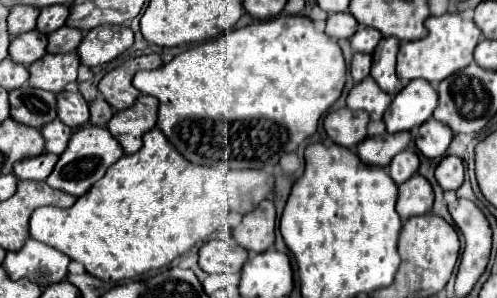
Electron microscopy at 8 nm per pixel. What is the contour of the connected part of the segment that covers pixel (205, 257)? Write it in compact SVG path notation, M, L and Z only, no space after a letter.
M210 239L200 247L200 269L206 273L240 273L248 251L234 239Z

